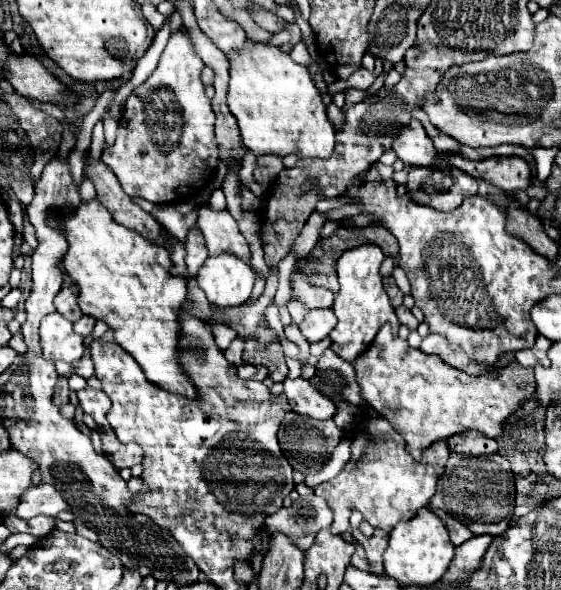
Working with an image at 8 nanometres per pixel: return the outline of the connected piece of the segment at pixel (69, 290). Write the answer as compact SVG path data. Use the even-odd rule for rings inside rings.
M67 286L59 292L59 296L55 296L55 308L57 312L61 312L63 316L67 316L71 322L79 320L79 306L77 306L77 288L75 286Z

